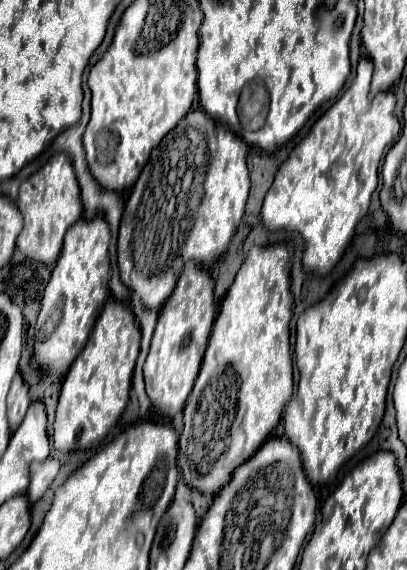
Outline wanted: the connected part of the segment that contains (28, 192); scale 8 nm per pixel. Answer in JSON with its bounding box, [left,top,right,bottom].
[17,153,83,265]

